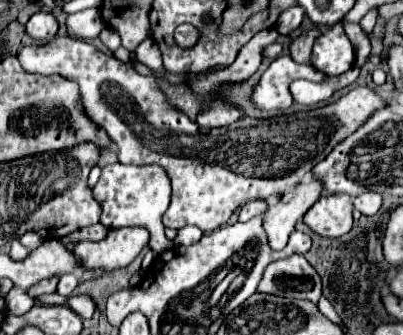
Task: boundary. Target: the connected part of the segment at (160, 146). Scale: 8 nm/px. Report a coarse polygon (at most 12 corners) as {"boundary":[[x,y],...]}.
{"boundary":[[74,37],[18,53],[80,85],[118,161],[160,165],[164,225],[284,195],[386,101],[202,129],[152,75]]}

